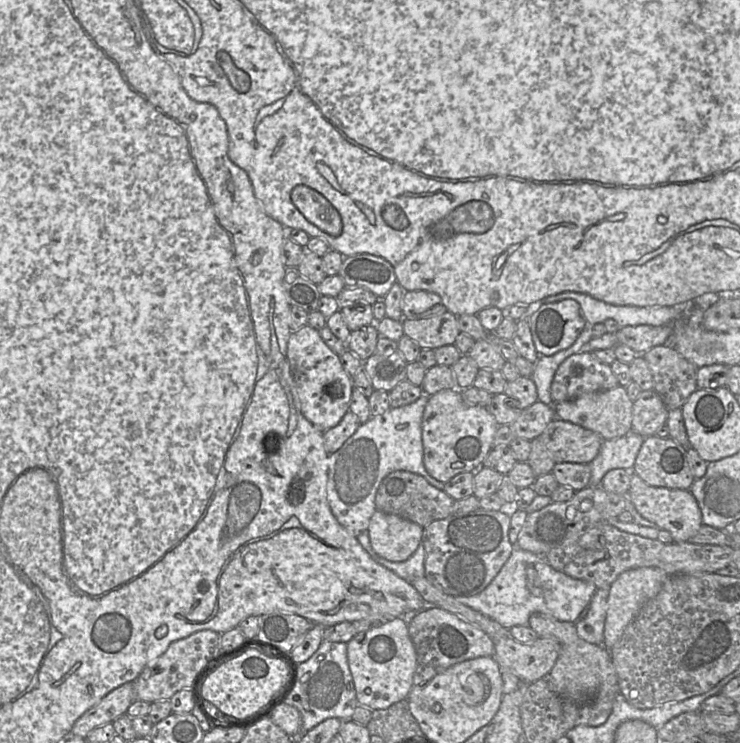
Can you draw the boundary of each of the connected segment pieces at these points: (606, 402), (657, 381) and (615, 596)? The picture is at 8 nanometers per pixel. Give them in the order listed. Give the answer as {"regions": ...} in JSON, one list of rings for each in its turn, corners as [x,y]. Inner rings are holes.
{"regions":[[[[624,386],[582,394],[554,404],[556,418],[580,425],[601,435],[604,440],[620,437],[631,430],[632,401]]],[[[666,344],[654,346],[642,356],[652,374],[653,390],[668,410],[681,409],[688,397],[698,389],[697,367]]],[[[655,567],[627,570],[617,577],[610,586],[608,596],[603,643],[606,649],[612,649],[643,605],[658,594],[668,577],[669,575],[665,571]]]]}

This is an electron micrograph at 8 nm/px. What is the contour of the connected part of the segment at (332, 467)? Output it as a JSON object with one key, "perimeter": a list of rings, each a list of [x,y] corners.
{"perimeter":[[[423,394],[415,402],[389,408],[383,414],[371,416],[338,449],[329,455],[327,501],[337,521],[357,537],[368,530],[376,511],[375,497],[381,481],[394,471],[408,471],[421,475],[439,490],[445,484],[429,475],[423,463],[422,418],[429,395]]]}

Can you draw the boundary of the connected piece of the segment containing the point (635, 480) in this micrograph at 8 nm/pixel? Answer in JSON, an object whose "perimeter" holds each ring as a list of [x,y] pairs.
{"perimeter":[[[632,470],[627,496],[644,519],[653,522],[658,528],[668,531],[674,542],[689,541],[703,525],[698,503],[689,490],[650,486]]]}

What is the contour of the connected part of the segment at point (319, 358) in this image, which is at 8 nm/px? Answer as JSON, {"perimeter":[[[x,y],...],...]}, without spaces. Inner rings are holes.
{"perimeter":[[[305,325],[291,332],[287,343],[287,358],[301,414],[322,432],[338,425],[349,410],[353,391],[352,378],[345,372],[340,356],[325,344],[319,331]],[[327,385],[336,385],[339,388],[339,396],[336,399],[330,399],[325,393]]]}

